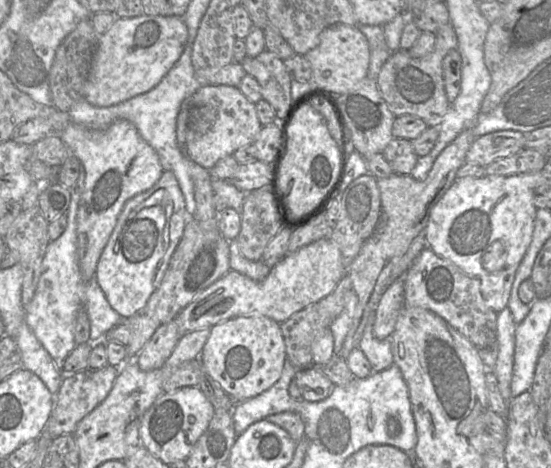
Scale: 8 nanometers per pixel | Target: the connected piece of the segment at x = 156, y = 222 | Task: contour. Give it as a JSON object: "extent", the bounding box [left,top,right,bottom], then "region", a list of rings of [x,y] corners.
{"extent":[95,171,188,318],"region":[[[163,171],[152,188],[125,203],[95,272],[108,303],[121,318],[129,318],[142,309],[158,288],[188,219],[183,194],[171,171]]]}

